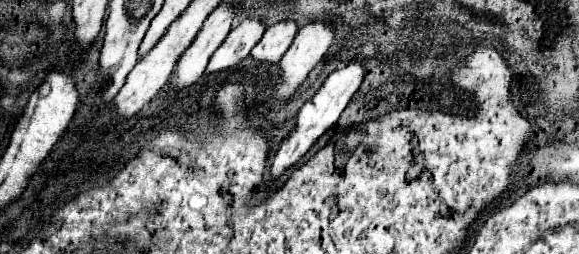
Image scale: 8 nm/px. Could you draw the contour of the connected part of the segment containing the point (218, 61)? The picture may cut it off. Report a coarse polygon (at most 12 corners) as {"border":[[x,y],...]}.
{"border":[[246,19],[210,57],[206,73],[238,65],[266,25]]}

